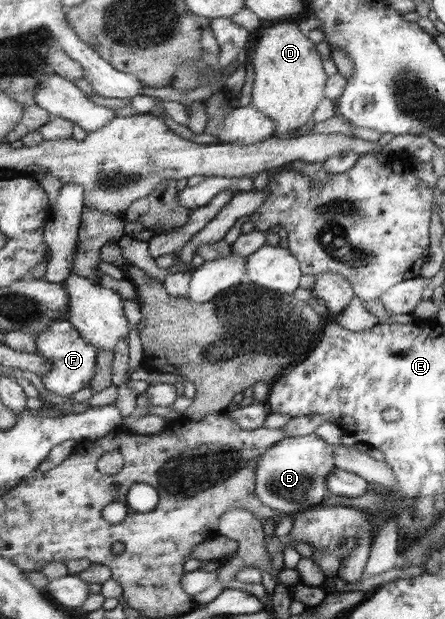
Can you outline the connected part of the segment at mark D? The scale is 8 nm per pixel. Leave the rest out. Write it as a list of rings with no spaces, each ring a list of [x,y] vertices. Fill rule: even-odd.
[[[286,20],[264,23],[249,52],[248,62],[255,72],[251,105],[263,115],[271,117],[277,126],[273,137],[280,139],[292,138],[296,129],[307,125],[317,105],[325,99],[327,74],[321,67],[321,55],[317,53],[315,43],[299,28],[297,23]]]

